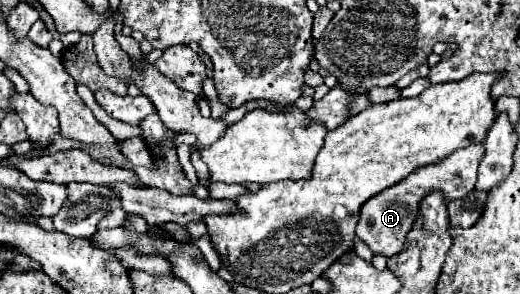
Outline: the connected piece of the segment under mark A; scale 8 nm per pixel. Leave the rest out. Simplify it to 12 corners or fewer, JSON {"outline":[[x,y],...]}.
{"outline":[[483,143],[419,167],[361,207],[357,235],[375,255],[403,251],[431,191],[465,197]]}

